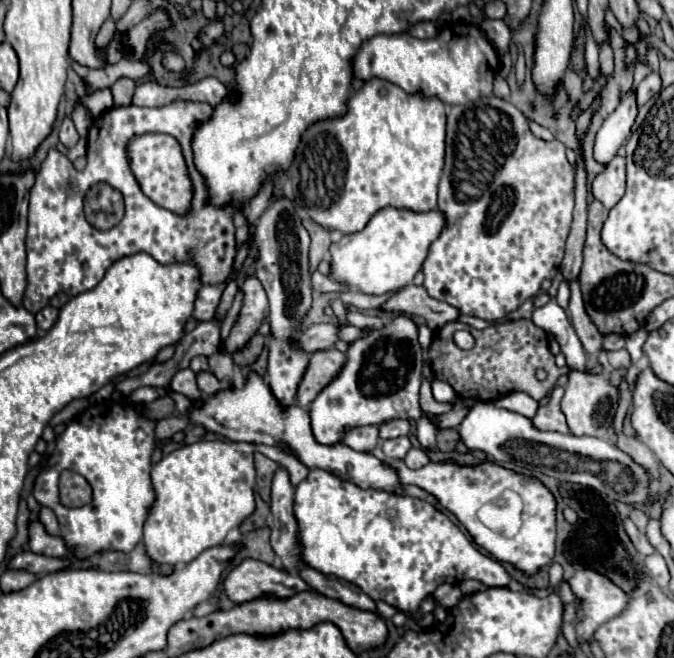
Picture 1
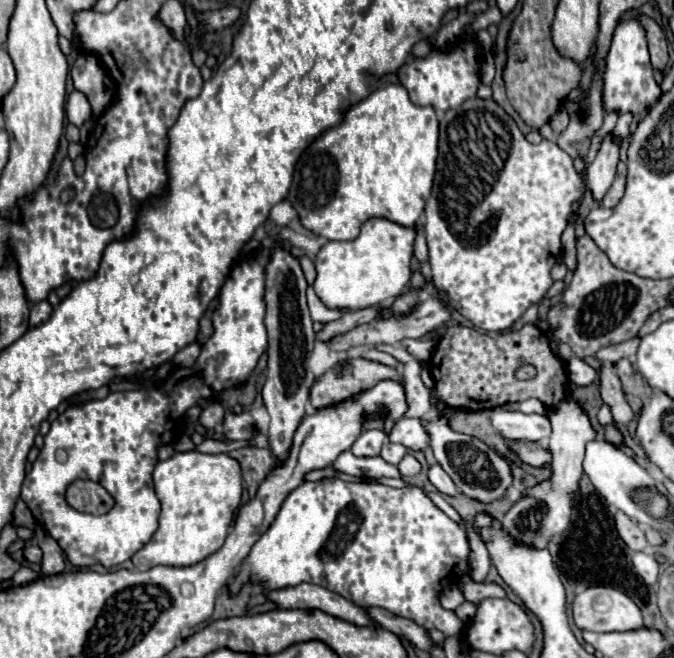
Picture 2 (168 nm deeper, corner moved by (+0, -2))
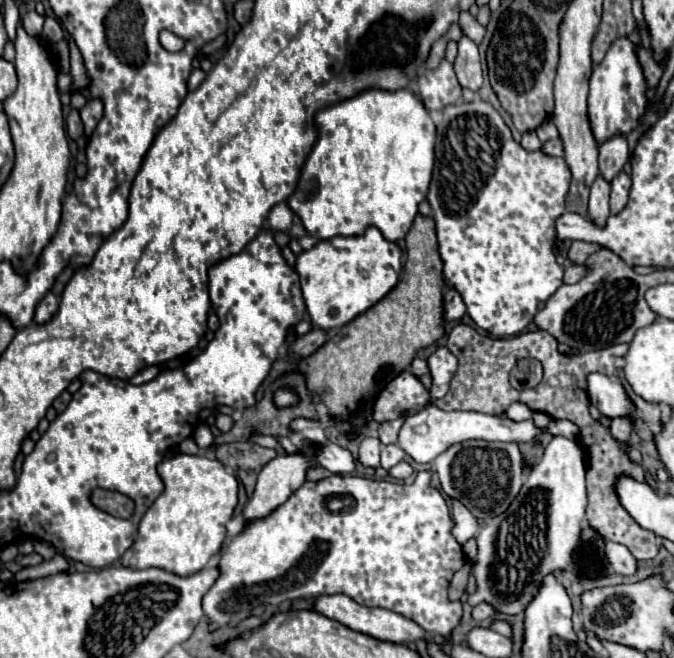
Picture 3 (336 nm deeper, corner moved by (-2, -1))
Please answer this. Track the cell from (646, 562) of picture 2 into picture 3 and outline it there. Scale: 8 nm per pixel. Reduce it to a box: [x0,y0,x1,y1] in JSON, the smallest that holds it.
[606,543,638,575]

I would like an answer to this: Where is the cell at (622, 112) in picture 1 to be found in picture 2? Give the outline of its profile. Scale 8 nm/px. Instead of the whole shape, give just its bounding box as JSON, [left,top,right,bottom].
[588,136,618,204]

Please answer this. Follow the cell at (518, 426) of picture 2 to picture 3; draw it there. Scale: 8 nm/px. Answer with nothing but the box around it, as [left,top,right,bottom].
[398,403,579,463]

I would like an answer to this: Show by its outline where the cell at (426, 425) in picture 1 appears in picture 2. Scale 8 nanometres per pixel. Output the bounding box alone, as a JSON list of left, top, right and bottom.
[428,464,460,496]

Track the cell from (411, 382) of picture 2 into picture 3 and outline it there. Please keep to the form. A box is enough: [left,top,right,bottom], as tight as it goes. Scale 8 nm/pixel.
[378,417,404,445]

